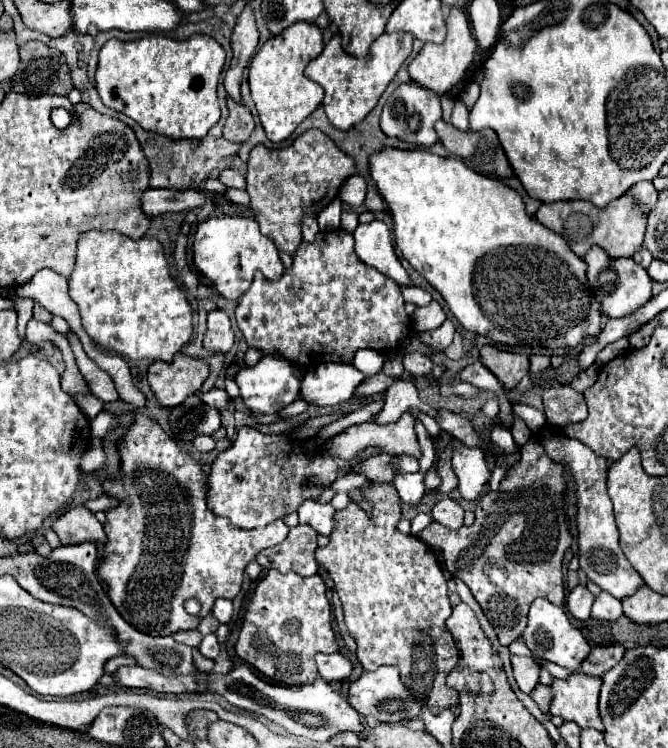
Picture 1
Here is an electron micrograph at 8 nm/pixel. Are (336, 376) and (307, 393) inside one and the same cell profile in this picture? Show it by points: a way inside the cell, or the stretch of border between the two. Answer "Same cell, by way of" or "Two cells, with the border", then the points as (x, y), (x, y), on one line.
Same cell, by way of (322, 383)

